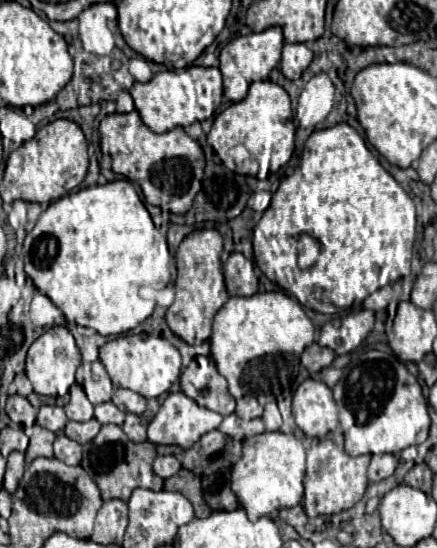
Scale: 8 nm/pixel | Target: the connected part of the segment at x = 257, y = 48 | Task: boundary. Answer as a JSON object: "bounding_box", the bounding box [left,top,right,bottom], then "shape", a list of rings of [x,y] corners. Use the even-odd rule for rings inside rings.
{"bounding_box":[220,28,284,102],"shape":[[[268,28],[258,34],[238,36],[238,38],[230,40],[220,52],[220,72],[224,78],[224,96],[232,102],[240,102],[246,96],[252,82],[266,80],[268,74],[280,62],[282,46],[284,46],[284,38],[282,38],[280,28]]]}

